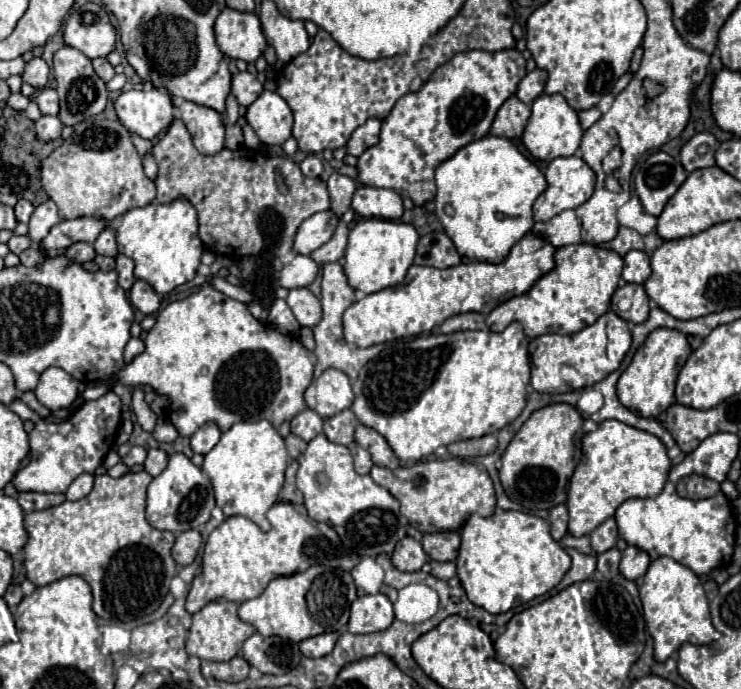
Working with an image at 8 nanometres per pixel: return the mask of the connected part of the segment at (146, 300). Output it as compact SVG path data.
M135 280L135 284L129 290L129 300L143 314L155 314L159 310L159 296L143 280Z

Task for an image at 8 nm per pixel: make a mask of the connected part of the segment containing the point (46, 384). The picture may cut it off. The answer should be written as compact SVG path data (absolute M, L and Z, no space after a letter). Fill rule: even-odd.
M47 368L41 374L39 384L35 388L37 400L49 410L71 406L73 400L77 398L77 392L79 392L79 382L61 368Z

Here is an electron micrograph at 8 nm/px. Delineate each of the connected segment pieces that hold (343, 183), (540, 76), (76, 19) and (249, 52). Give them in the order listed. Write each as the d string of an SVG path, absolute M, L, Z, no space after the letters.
M335 172L327 180L327 190L331 196L331 210L337 216L343 216L343 212L351 206L351 198L357 190L357 182L353 178L347 178Z
M533 70L533 72L525 74L525 78L519 82L519 88L517 88L515 96L521 102L531 104L543 92L545 82L547 82L547 72L545 70Z
M85 4L75 8L63 30L63 38L67 46L77 48L87 58L105 58L115 50L117 32L111 24L109 12L97 4Z
M223 8L215 20L215 40L219 50L235 60L255 62L265 50L265 36L261 22L251 12Z

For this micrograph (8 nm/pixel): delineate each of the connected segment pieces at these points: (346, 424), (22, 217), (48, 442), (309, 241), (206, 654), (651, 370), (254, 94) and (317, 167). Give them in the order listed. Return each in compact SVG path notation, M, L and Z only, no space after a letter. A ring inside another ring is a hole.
M343 410L343 412L339 412L339 414L325 420L323 432L331 442L349 446L353 442L353 432L355 432L357 422L359 420L355 418L355 414L351 410Z
M19 200L19 202L15 204L15 218L17 218L19 222L29 222L33 210L35 210L35 208L33 208L31 202L27 202L27 200Z
M109 390L97 400L83 402L67 422L53 424L43 420L37 412L33 412L17 398L9 408L21 420L31 420L35 424L35 428L29 434L31 462L21 468L13 478L17 492L67 492L69 484L79 474L93 474L97 466L103 464L103 458L109 452L109 440L111 448L115 444L115 436L121 424L121 406L123 404L119 396Z
M327 210L327 212L317 212L315 216L309 216L297 230L293 252L295 254L311 254L317 250L321 244L329 242L339 218Z
M215 600L193 614L193 624L189 628L187 638L187 652L191 656L197 656L201 660L213 660L213 662L227 662L241 650L243 642L255 632L255 628L247 622L243 622L237 616L237 602L229 600Z
M657 328L653 330L645 344L635 352L633 362L629 364L617 382L617 396L625 408L637 412L639 416L659 416L675 402L675 380L685 364L685 360L691 354L691 346L687 342L687 336L683 336L679 330L671 328Z
M247 70L245 72L237 72L233 76L231 92L235 94L237 102L247 108L251 102L255 102L259 98L259 94L263 92L263 84L259 82L259 78L255 74L249 74Z
M309 154L301 164L299 164L301 172L307 176L307 178L319 178L319 174L323 172L323 164L321 160L315 156L315 154Z

